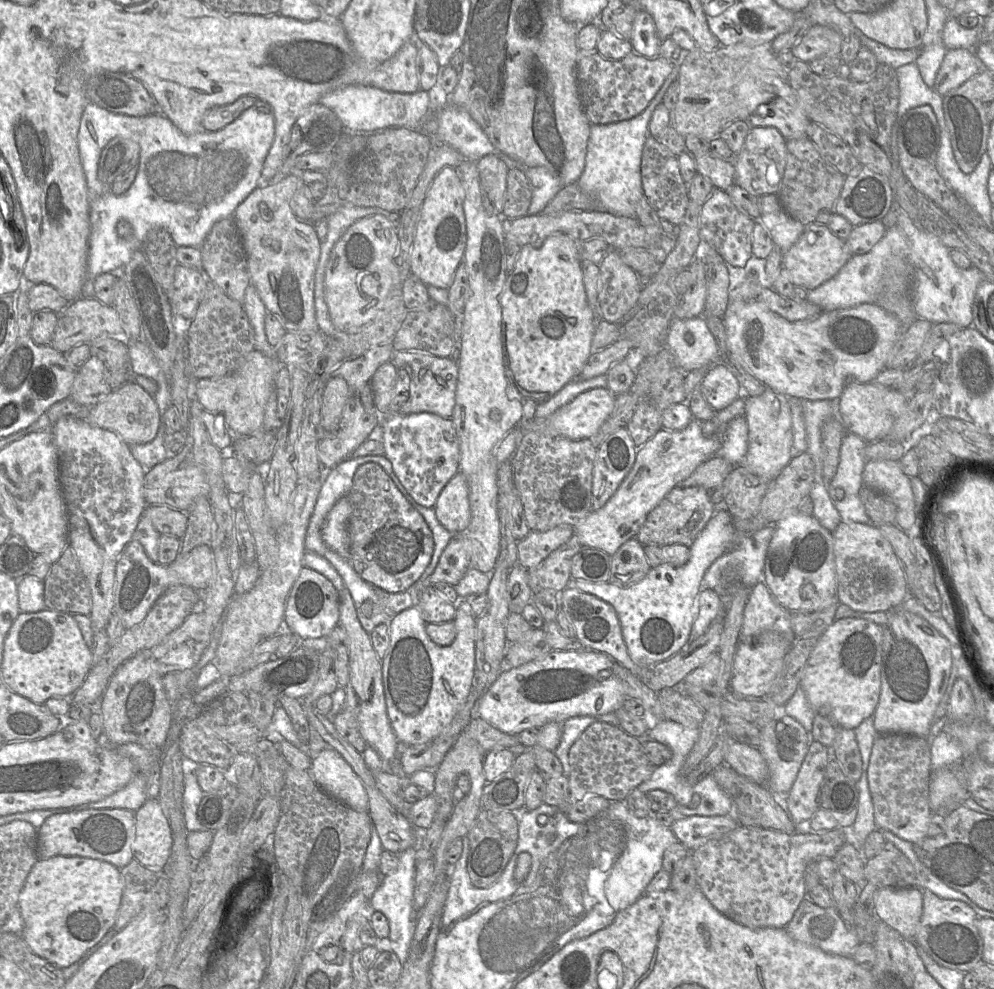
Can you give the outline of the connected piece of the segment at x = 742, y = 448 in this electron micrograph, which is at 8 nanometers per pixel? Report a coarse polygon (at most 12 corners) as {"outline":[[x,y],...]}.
{"outline":[[744,416],[731,420],[716,455],[737,466],[748,450]]}

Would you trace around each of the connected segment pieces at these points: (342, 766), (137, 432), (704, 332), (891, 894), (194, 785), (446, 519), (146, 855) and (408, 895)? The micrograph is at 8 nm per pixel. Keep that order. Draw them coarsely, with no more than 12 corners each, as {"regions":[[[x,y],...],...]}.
{"regions":[[[327,746],[309,770],[327,794],[368,811],[362,781]],[[134,381],[91,407],[85,420],[128,445],[152,441],[155,400]],[[703,316],[673,317],[667,347],[685,373],[720,362]],[[877,888],[877,918],[914,939],[922,889]],[[187,761],[183,813],[188,832],[207,830],[198,820],[204,796],[194,767]],[[458,471],[434,511],[452,534],[469,526],[469,488]],[[158,799],[134,812],[133,855],[163,870],[172,833]],[[414,845],[398,855],[396,871],[370,899],[389,923],[392,951],[409,956],[414,909]]]}

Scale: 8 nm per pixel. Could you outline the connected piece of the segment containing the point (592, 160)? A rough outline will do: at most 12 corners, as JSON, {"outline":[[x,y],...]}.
{"outline":[[653,111],[591,125],[576,183],[602,208],[636,218],[641,157]]}

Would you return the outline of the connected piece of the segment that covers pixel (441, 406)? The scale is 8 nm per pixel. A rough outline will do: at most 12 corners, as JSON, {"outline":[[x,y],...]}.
{"outline":[[423,350],[390,360],[411,377],[400,414],[451,419],[458,362]]}

